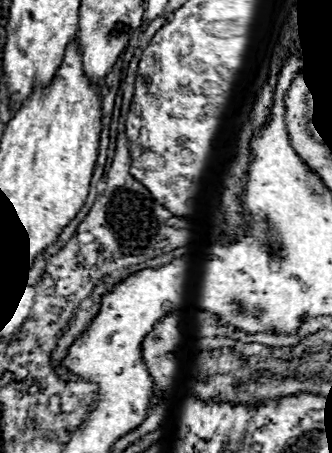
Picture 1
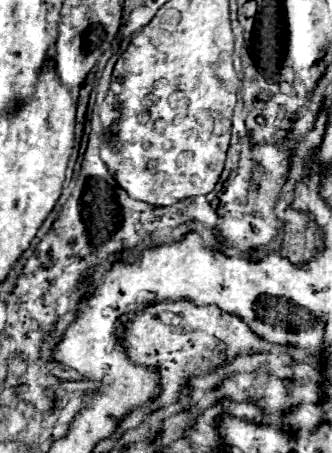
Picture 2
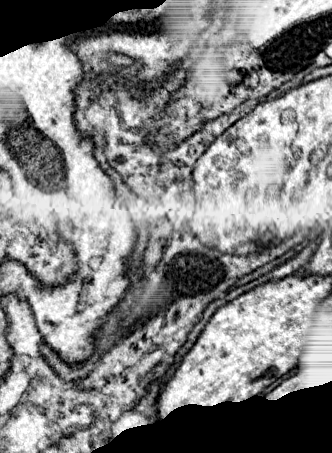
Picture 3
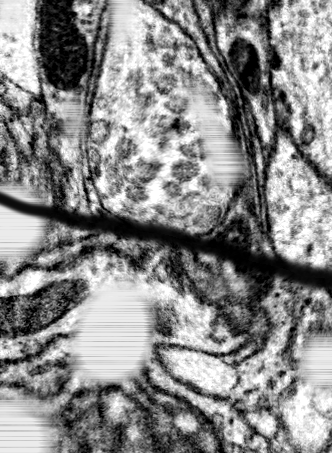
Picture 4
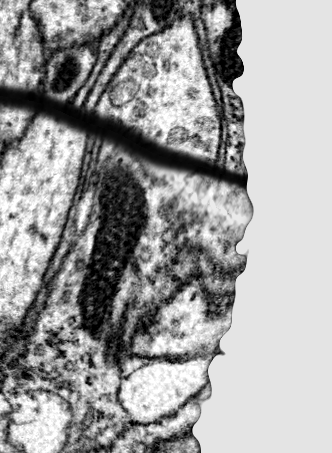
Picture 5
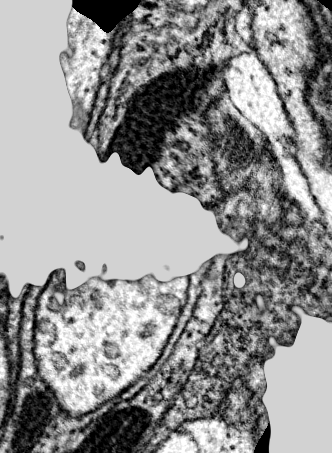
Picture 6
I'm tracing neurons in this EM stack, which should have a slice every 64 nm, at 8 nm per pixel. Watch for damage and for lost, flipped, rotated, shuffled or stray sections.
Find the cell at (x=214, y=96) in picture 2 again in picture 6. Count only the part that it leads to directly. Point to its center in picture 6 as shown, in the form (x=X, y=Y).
(x=103, y=313)

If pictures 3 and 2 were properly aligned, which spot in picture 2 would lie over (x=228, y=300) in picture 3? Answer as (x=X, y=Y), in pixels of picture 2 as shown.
(x=64, y=190)

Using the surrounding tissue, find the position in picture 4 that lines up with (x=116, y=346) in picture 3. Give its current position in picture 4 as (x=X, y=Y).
(x=268, y=284)

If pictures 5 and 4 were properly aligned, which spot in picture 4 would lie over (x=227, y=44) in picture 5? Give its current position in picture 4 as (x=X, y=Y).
(x=79, y=36)

